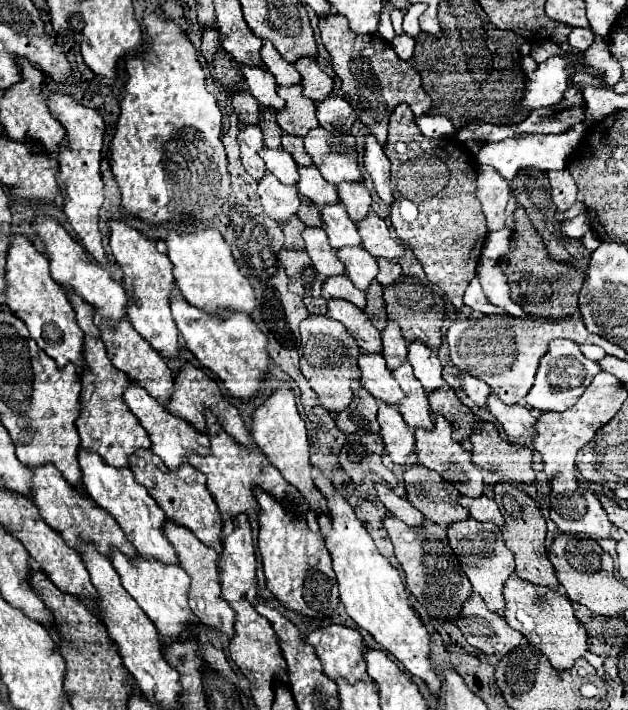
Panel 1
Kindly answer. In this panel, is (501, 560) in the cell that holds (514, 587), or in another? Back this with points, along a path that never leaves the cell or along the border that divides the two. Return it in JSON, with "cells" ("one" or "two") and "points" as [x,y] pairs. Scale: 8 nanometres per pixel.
{"cells":"two","points":[[503,615],[505,609],[503,586],[505,585],[505,580],[508,580],[511,577],[511,574],[515,573]]}

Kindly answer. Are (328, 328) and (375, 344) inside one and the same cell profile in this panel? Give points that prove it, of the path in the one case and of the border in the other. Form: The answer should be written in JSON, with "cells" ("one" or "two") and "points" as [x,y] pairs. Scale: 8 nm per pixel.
{"cells":"two","points":[[327,315],[333,318],[333,320],[341,322],[343,326],[346,326],[347,332],[355,338],[355,342],[357,342],[362,351]]}

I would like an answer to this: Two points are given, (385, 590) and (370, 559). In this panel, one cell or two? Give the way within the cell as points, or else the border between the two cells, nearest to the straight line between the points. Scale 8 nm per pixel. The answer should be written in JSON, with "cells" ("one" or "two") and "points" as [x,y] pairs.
{"cells":"one","points":[[375,575]]}

